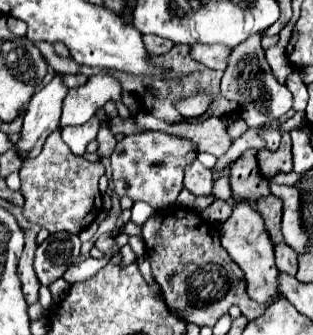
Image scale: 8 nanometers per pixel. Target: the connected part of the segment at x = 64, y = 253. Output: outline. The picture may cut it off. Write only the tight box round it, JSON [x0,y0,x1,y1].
[35,234,81,286]

